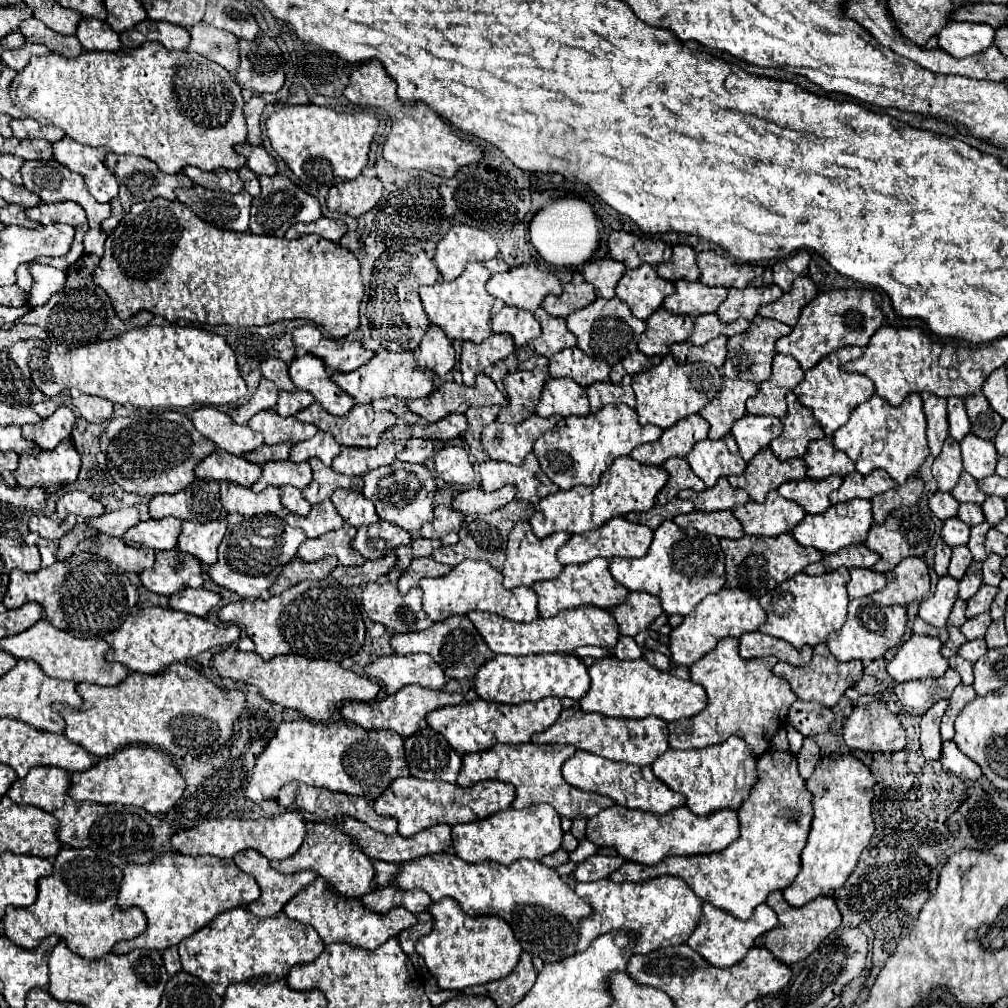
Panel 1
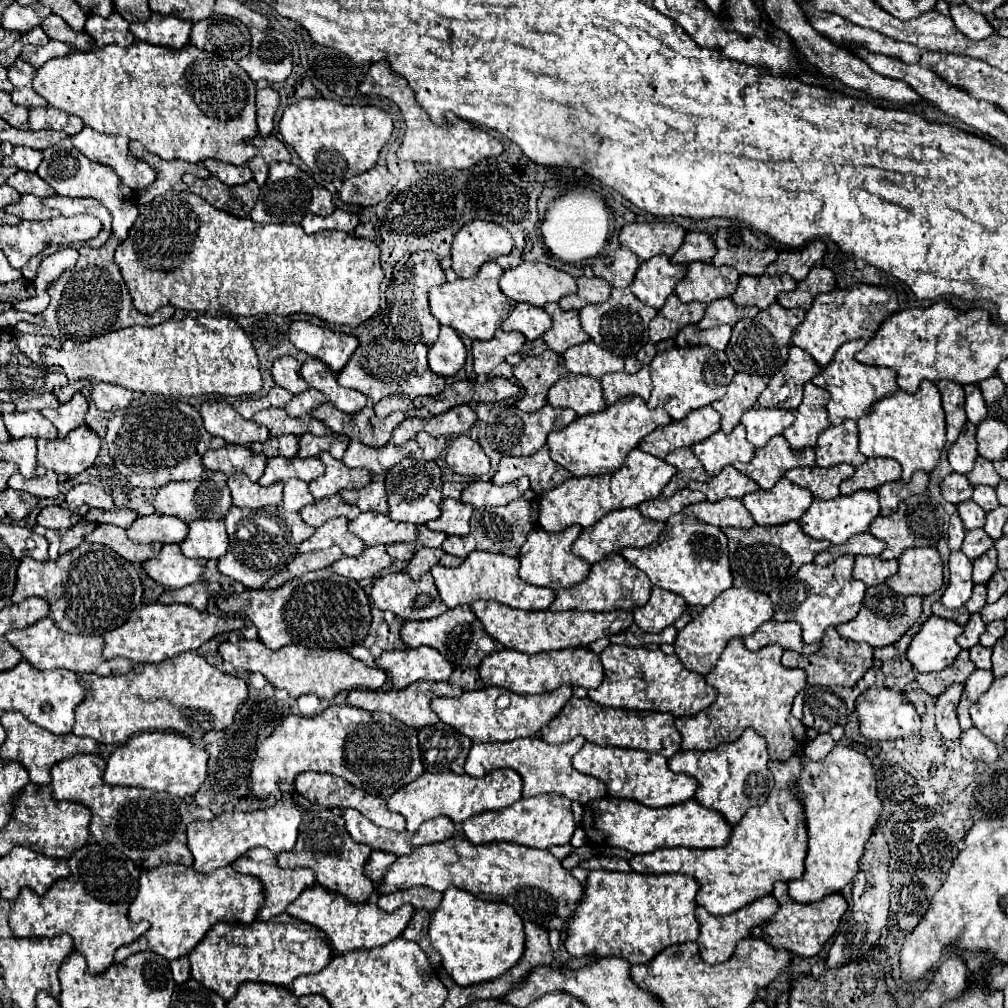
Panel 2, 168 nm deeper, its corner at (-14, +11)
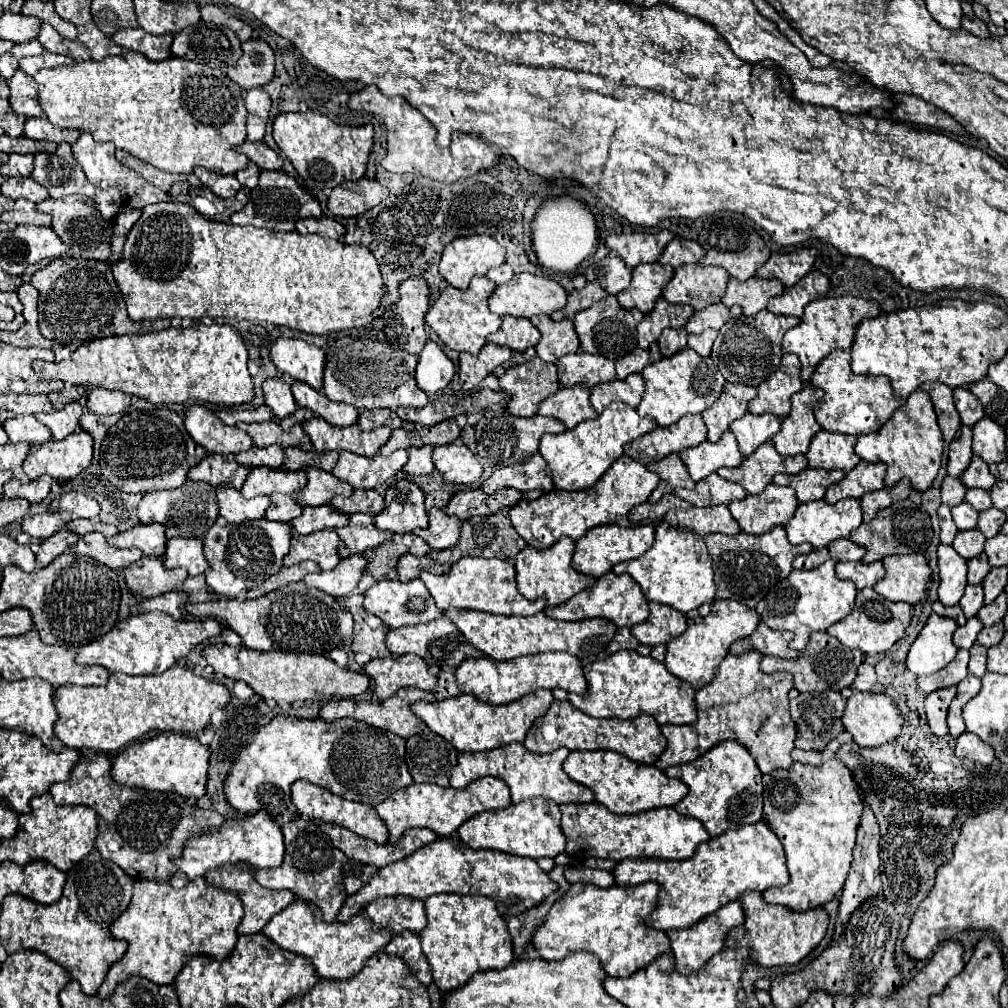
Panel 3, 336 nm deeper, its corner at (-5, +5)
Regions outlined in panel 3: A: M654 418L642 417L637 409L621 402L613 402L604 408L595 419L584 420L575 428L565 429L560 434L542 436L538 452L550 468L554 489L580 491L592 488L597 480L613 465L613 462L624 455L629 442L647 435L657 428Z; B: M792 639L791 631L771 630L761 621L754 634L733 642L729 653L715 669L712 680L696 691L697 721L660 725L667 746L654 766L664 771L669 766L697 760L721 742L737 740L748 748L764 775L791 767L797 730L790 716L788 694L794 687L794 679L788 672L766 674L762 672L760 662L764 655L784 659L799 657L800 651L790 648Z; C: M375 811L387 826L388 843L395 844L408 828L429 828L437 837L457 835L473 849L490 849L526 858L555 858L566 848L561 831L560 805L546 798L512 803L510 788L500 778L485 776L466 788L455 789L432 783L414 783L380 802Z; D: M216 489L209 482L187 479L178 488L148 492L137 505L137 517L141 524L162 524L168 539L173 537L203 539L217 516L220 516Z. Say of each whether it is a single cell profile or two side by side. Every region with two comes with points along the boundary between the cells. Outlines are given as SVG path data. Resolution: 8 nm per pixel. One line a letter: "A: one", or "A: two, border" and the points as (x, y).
A: one
B: two, border (729, 653), (742, 654), (748, 650), (755, 649), (763, 655)
C: two, border (512, 803), (506, 807), (486, 810), (472, 815), (455, 831), (456, 833)
D: one

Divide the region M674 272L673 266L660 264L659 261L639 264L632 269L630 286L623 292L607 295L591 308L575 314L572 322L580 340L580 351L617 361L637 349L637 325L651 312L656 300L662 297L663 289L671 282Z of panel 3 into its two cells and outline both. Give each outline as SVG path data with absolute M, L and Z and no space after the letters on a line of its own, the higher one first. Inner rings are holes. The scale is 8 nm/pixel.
M660 262L643 263L632 269L630 286L620 294L616 294L622 308L635 308L649 314L658 298L662 297L663 289L671 282L675 269L673 266Z
M607 295L591 308L579 311L572 319L577 337L580 340L580 351L603 356L611 361L633 352L637 345L637 325L646 314L635 308L625 309L619 304L616 295Z

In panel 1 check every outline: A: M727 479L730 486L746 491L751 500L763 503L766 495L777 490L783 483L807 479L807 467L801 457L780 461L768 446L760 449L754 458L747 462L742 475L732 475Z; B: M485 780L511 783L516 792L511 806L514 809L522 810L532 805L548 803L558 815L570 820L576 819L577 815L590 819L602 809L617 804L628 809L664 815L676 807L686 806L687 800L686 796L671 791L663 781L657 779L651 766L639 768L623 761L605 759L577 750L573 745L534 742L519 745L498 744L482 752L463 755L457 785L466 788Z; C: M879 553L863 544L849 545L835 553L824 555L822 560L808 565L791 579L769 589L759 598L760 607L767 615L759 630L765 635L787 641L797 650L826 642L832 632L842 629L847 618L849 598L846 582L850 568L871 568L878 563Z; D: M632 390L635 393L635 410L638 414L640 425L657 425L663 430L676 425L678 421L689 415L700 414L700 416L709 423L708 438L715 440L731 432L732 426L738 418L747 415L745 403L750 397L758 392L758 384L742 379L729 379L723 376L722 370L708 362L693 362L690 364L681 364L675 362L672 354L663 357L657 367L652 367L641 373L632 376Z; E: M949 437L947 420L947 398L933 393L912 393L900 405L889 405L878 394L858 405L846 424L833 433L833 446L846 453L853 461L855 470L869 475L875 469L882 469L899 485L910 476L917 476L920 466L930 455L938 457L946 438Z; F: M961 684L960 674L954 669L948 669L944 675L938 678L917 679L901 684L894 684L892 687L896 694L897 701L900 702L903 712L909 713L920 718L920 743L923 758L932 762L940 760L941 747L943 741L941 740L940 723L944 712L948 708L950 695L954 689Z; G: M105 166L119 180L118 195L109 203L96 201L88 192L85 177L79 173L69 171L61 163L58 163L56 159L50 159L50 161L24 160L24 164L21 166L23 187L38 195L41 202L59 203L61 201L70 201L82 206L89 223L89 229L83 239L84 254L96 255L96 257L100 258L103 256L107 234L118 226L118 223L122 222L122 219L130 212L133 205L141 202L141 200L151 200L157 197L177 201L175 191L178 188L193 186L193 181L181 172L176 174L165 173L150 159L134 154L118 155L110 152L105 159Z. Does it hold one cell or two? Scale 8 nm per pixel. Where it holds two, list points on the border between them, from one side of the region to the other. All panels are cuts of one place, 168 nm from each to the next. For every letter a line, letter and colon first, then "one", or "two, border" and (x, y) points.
A: one
B: two, border (576, 749), (561, 766), (563, 777), (577, 788), (608, 796), (616, 804)
C: two, border (848, 569), (845, 566), (840, 566), (834, 570), (814, 575), (804, 572)
D: two, border (723, 376), (719, 391), (699, 413)
E: two, border (921, 394), (920, 398), (926, 422), (926, 442), (930, 454)
F: two, border (946, 700), (941, 699), (934, 702), (920, 718)
G: two, border (110, 202), (110, 213), (100, 223), (100, 228), (107, 233)

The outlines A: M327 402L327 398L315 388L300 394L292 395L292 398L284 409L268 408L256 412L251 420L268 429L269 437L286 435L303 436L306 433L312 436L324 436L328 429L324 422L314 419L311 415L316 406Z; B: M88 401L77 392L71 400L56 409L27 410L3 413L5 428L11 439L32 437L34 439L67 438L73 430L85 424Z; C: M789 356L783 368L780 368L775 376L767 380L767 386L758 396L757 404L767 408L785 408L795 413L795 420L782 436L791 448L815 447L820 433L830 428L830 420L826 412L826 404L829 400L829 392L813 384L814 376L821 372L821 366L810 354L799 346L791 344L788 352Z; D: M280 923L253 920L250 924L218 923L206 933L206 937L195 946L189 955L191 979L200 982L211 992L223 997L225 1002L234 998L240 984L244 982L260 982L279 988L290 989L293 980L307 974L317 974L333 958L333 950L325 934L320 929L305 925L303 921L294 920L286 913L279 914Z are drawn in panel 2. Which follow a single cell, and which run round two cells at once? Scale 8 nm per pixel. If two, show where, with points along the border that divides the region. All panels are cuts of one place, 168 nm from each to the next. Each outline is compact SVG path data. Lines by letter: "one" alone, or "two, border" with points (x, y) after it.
A: two, border (282, 409), (291, 417), (301, 416), (306, 413), (310, 414)
B: two, border (41, 411), (55, 428), (57, 437)
C: two, border (810, 382), (808, 381), (803, 386), (802, 399), (795, 408), (795, 411)
D: one

